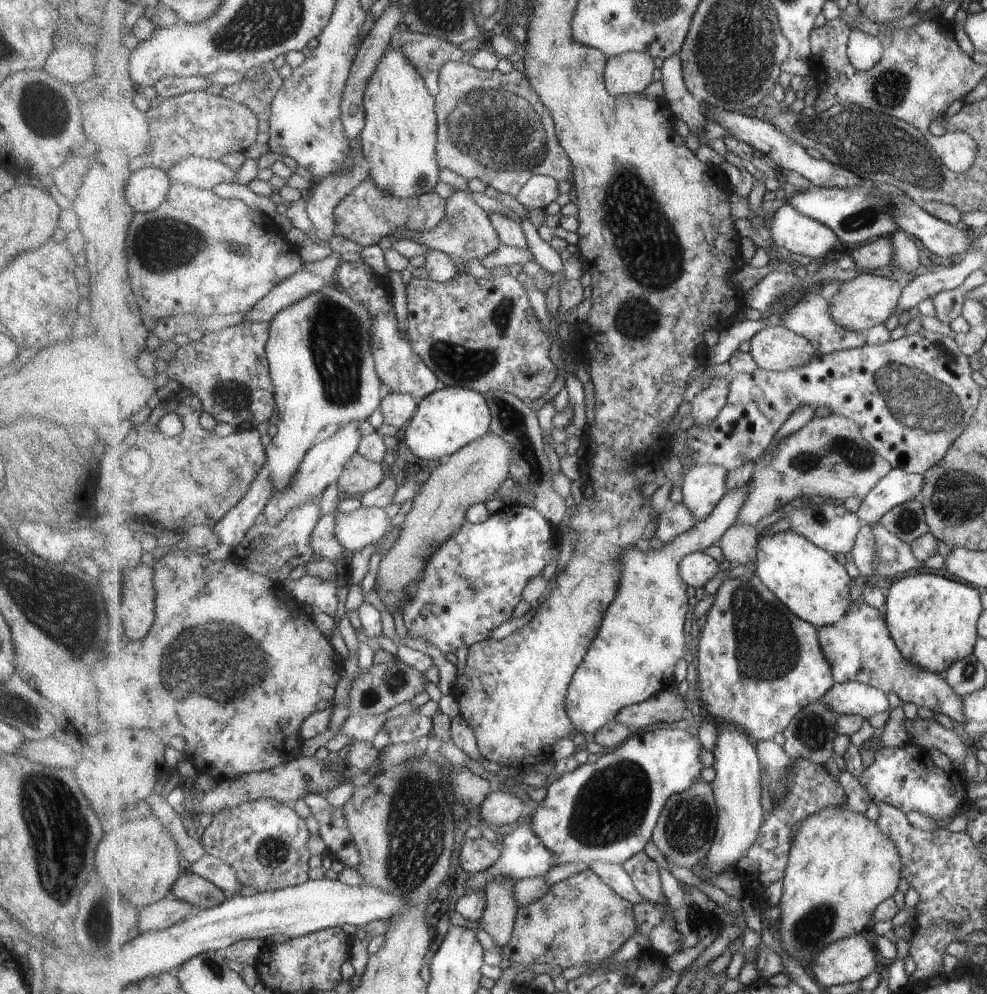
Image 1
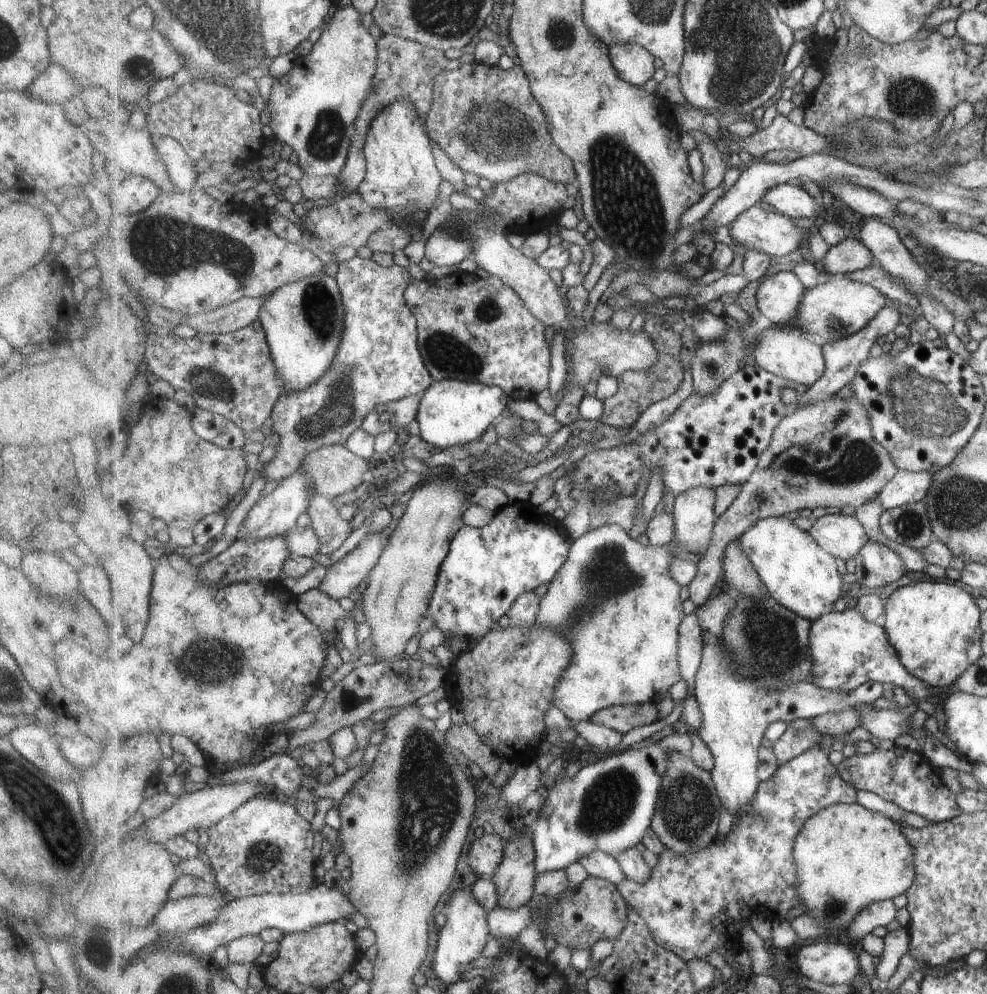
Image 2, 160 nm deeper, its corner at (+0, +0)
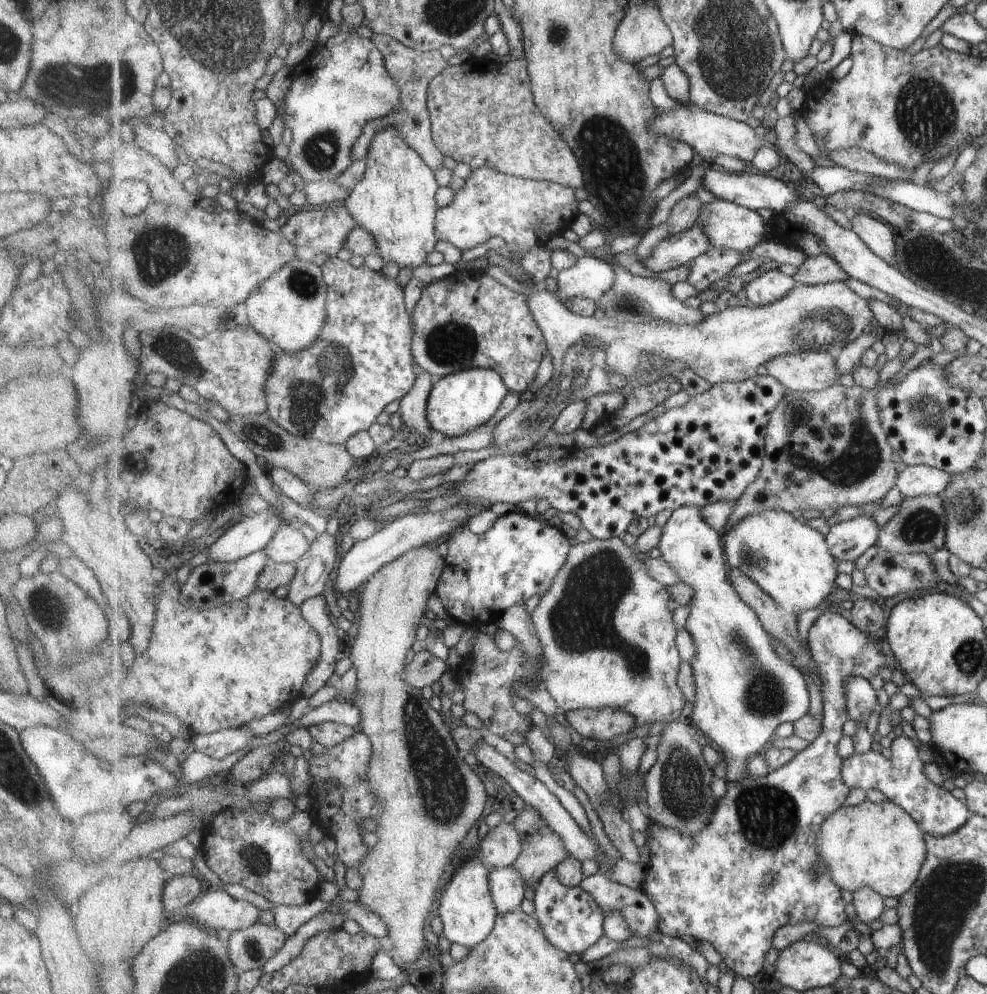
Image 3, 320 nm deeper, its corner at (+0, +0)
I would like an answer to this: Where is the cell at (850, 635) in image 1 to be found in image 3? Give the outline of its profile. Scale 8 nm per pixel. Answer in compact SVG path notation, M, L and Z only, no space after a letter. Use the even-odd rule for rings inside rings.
M825 611L823 614L819 615L809 629L807 641L817 661L818 669L822 674L822 682L819 683L821 692L823 692L824 716L822 720L822 733L809 744L807 748L800 751L791 762L770 772L767 776L757 778L751 774L747 775L746 779L739 782L727 781L727 790L724 797L718 801L710 821L698 834L686 835L686 832L683 832L680 828L663 826L662 824L653 822L653 820L651 820L651 823L645 831L647 832L649 855L651 857L645 866L645 876L641 882L640 888L655 903L660 918L659 929L670 937L678 937L683 934L683 936L691 936L691 938L695 940L699 939L711 942L723 955L724 963L733 970L735 977L749 976L749 978L751 978L751 976L759 974L759 972L765 968L765 954L771 950L773 936L775 936L775 932L777 932L781 926L799 924L799 922L814 922L820 926L841 926L841 924L847 922L845 900L843 900L841 888L832 879L830 868L820 855L817 839L823 823L843 806L845 798L849 796L850 788L842 779L844 759L837 754L837 744L839 744L839 740L845 736L845 734L843 734L843 724L849 719L848 702L844 686L847 684L848 680L853 677L863 677L871 680L881 672L881 668L886 667L885 657L887 654L881 652L881 648L879 648L879 643L876 643L876 639L877 638L875 638L873 642L869 636L861 632L861 629L857 628L857 625L850 620L849 615L846 613Z

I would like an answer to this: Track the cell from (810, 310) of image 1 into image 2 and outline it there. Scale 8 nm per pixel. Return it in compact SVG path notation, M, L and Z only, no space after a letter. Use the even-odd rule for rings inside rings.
M778 272L761 282L756 292L758 310L772 325L797 329L805 290L795 272Z

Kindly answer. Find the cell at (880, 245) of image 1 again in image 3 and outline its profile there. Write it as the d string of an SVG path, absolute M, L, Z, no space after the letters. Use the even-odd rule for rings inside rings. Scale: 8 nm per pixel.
M827 254L808 256L793 276L800 285L819 285L850 278L847 272Z

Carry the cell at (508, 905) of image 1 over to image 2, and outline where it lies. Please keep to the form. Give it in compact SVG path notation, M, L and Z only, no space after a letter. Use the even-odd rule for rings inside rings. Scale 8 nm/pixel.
M517 832L506 842L505 856L491 880L497 886L499 906L516 910L535 895L536 849L531 834Z

